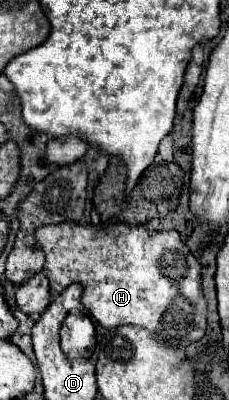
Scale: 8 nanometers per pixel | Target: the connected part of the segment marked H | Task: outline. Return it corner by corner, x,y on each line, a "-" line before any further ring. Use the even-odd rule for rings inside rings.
62,222
62,224
40,226
36,230
36,242
46,256
44,272
48,274
50,280
50,292
56,296
74,282
82,284
84,286
82,304
92,316
92,320
98,322
100,326
104,328
140,326
172,348
186,346
204,336
206,300
202,296
202,286
200,286
200,264
184,246
176,230
150,234
146,226
130,228
126,224
110,222
108,226
100,226
98,230
96,226

